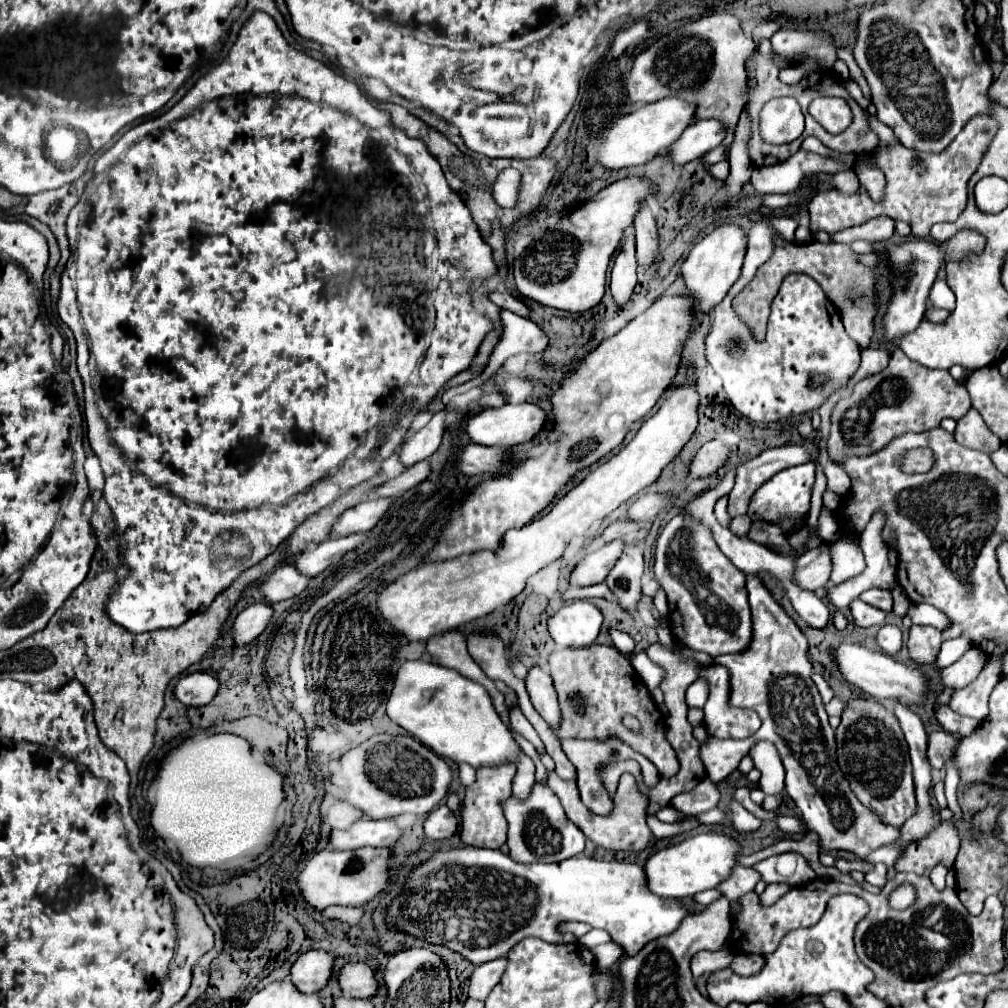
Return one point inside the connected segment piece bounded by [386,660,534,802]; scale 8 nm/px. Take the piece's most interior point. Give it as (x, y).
(453, 716)

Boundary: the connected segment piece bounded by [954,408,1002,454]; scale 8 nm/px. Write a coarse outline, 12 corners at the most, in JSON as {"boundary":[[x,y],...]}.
{"boundary":[[974,408],[954,438],[966,448],[990,454],[1002,446]]}

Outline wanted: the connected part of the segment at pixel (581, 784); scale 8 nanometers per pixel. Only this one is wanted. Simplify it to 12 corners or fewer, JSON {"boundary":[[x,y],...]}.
{"boundary":[[562,740],[584,806],[610,814],[600,762],[636,760],[644,786],[660,780],[654,764],[620,740]]}

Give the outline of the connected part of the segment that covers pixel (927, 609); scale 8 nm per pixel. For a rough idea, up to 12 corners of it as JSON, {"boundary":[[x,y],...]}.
{"boundary":[[910,604],[912,624],[946,628],[948,618],[928,604]]}

